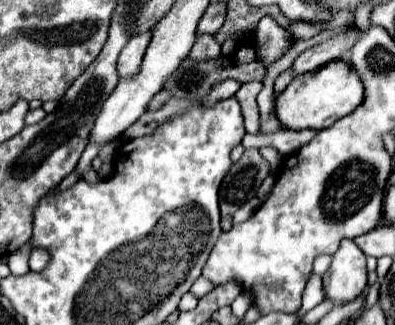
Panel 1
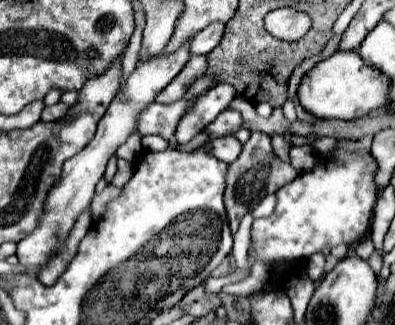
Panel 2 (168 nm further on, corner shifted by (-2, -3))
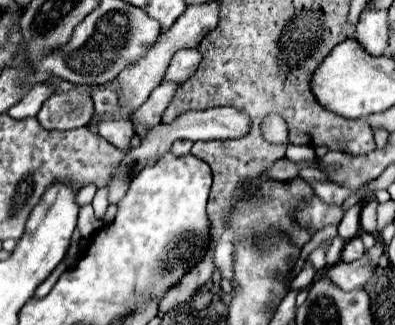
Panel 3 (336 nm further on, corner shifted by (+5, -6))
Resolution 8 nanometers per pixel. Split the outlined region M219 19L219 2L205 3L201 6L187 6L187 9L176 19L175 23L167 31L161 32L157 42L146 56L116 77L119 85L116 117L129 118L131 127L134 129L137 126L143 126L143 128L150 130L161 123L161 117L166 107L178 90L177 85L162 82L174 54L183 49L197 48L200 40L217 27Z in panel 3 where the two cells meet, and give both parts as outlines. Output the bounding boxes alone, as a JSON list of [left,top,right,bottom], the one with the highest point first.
[[116,2,219,118],[129,82,177,130]]

